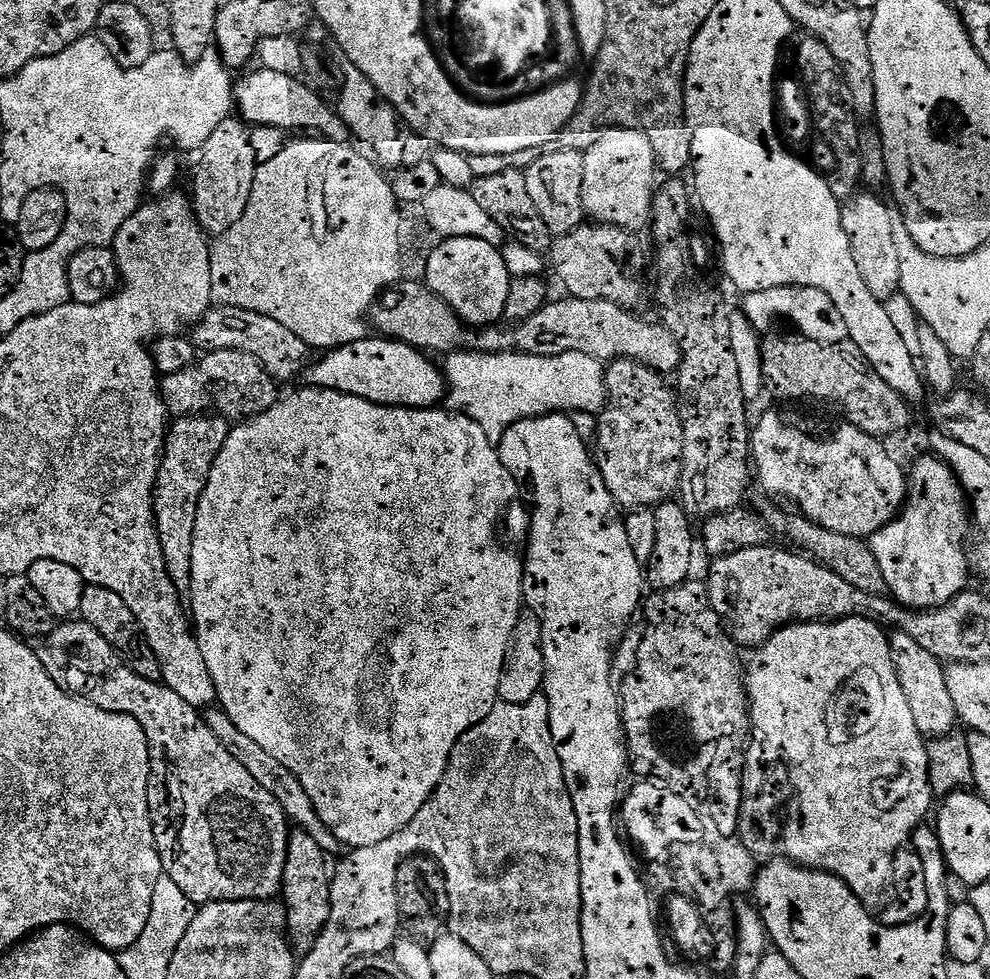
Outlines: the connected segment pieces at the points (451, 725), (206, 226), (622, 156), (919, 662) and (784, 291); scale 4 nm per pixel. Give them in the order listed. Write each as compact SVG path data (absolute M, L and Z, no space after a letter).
M304 386L301 392L296 392L285 400L284 397L277 399L273 408L266 410L261 416L254 416L237 423L229 431L226 446L222 446L222 454L218 454L214 470L210 470L210 478L206 482L206 490L198 506L198 518L194 526L190 619L198 642L202 646L202 658L206 658L206 666L210 666L210 678L214 678L219 707L229 716L230 721L238 726L238 730L242 730L247 737L254 738L254 741L258 742L267 753L274 755L283 766L293 772L309 794L322 822L344 846L355 844L374 846L382 842L387 833L401 832L412 821L414 814L418 814L418 810L422 810L422 806L434 794L458 738L466 734L466 730L482 722L482 718L486 718L486 714L490 714L490 710L494 710L494 706L500 700L500 679L508 657L508 645L512 642L514 626L518 622L524 604L524 561L519 555L516 557L510 549L503 548L499 538L496 537L496 527L501 527L502 514L508 511L509 505L517 499L516 480L512 472L506 470L497 445L490 438L486 438L486 430L477 420L471 420L468 416L451 410L440 411L436 408L387 408L345 392Z
M239 118L222 122L195 152L193 160L196 161L192 164L192 208L204 233L215 238L226 234L226 230L246 214L246 202L250 202L250 190L254 190L258 165L249 125Z
M605 128L603 132L597 135L596 140L590 146L590 150L584 153L584 169L582 170L582 206L585 213L595 223L609 224L615 228L625 228L627 232L639 233L640 228L647 229L652 218L652 198L656 195L658 187L658 169L656 166L656 155L654 154L654 146L650 146L650 138L646 138L644 134L638 130L630 130L629 128Z
M895 631L890 637L891 650L898 670L899 682L906 702L913 711L914 722L926 738L951 735L957 727L959 716L946 684L945 665L934 657L930 650L925 650L917 640L902 631Z
M775 288L774 290L758 290L749 292L743 297L743 315L761 334L773 331L772 320L789 320L797 328L799 335L805 340L820 343L842 343L846 340L846 329L842 314L838 314L838 306L822 290L817 288Z

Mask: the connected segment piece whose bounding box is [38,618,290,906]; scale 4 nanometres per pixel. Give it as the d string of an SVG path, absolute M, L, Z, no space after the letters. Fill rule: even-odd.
M72 618L67 622L57 623L55 630L46 637L46 644L48 644L48 648L43 649L41 647L38 655L42 666L46 670L46 674L50 674L50 678L54 678L54 682L59 688L67 688L72 695L89 700L94 706L98 706L107 712L125 712L127 716L132 716L142 726L142 730L148 739L150 762L152 763L152 778L148 781L148 805L152 815L152 829L156 839L156 849L164 867L164 875L169 876L182 890L182 894L186 894L186 898L190 898L192 903L197 906L222 902L223 900L271 901L273 898L279 897L284 886L284 871L286 870L286 846L288 845L288 834L290 831L288 816L283 812L278 799L274 798L271 792L264 790L254 780L253 775L211 733L210 728L204 721L203 715L194 706L190 706L190 702L185 702L182 698L178 698L178 694L174 694L174 690L170 690L164 683L155 680L144 680L141 676L137 676L129 661L125 657L123 660L120 657L123 655L113 648L110 642L106 642L106 638L102 638L102 634L98 634L98 630L94 630L94 626L85 624L79 618Z

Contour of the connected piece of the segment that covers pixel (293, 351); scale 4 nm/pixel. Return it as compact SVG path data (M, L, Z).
M213 306L191 329L190 339L197 349L204 352L238 350L242 354L250 354L258 358L260 365L277 382L294 379L310 364L310 359L308 360L310 349L306 342L302 342L302 338L298 338L298 334L282 326L282 322L274 322L274 318L266 318L266 314L254 314L254 310Z

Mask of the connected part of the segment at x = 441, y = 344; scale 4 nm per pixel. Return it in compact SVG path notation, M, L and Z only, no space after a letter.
M404 278L384 289L372 304L370 324L375 331L376 328L380 331L377 333L381 337L408 344L425 354L451 354L471 349L473 345L477 352L525 352L531 356L561 356L567 352L577 352L601 362L621 358L639 360L661 374L675 373L683 360L680 341L670 334L663 323L647 324L629 309L614 302L563 298L557 304L545 304L542 311L526 318L522 324L504 328L489 326L475 332L427 283L417 280Z

